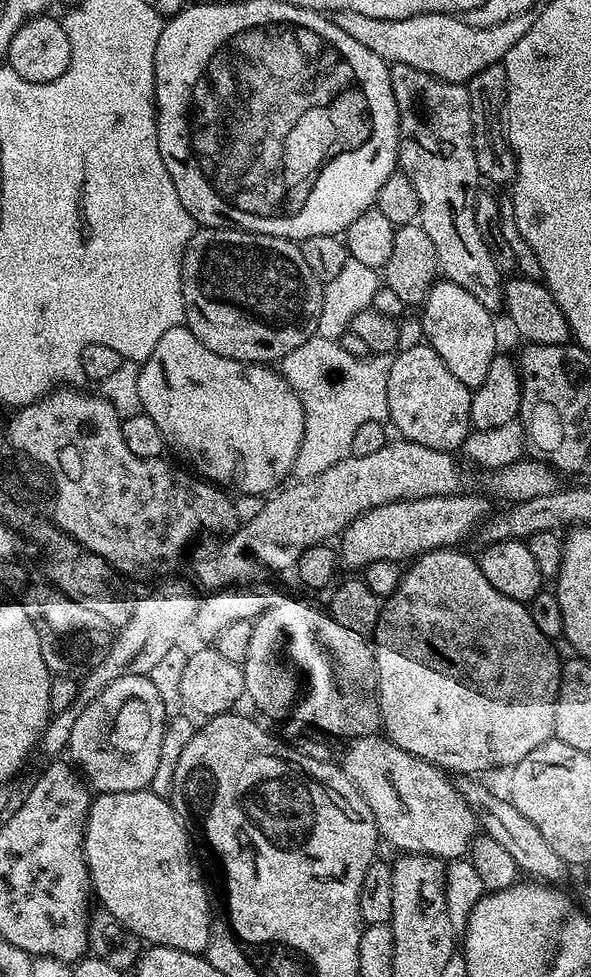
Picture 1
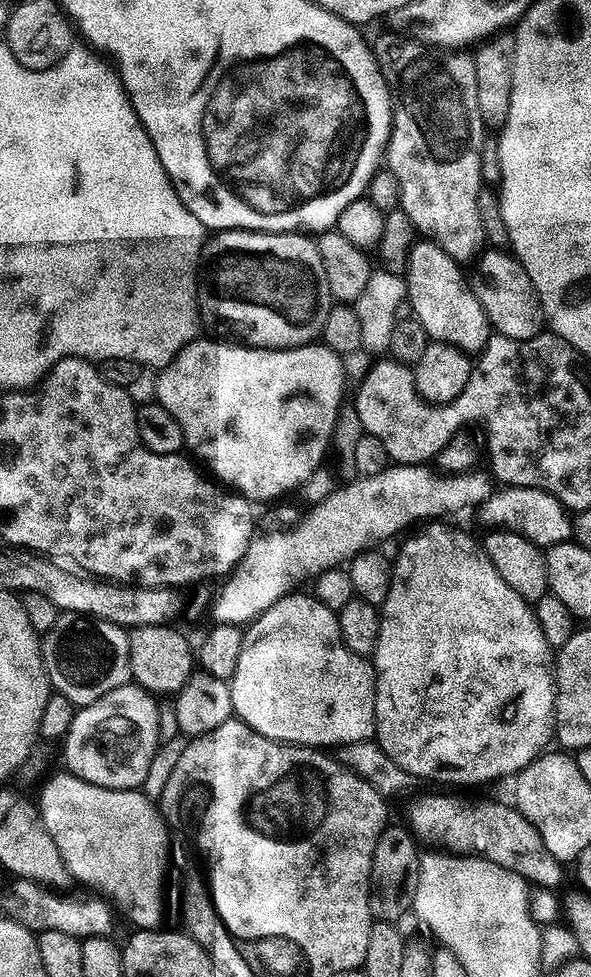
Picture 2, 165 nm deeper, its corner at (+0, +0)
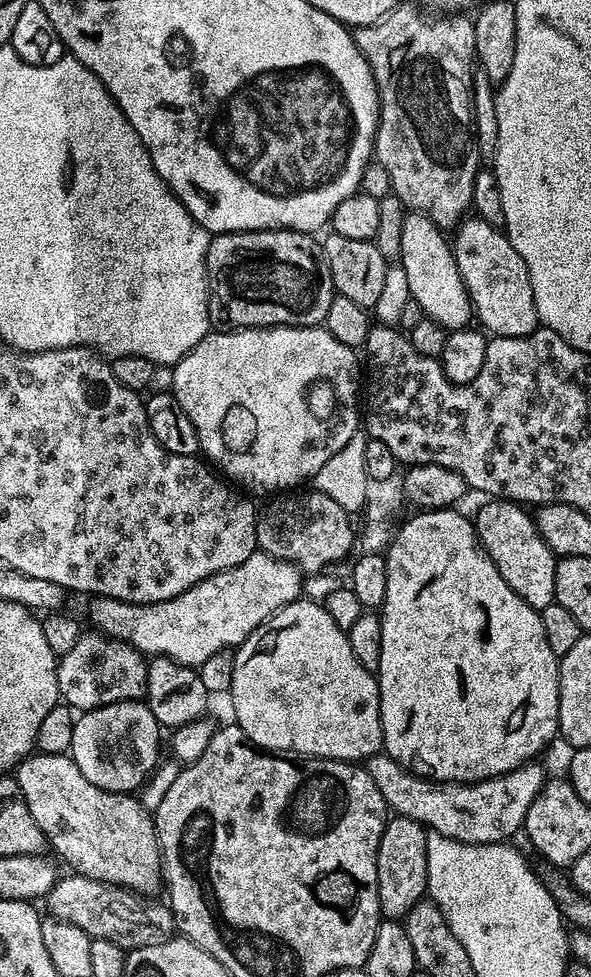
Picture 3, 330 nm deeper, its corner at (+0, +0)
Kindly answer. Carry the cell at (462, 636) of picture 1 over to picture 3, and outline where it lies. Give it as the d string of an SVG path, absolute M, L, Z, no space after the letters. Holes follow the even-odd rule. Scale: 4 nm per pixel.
M455 507L420 510L403 521L396 529L391 544L387 548L386 598L379 613L382 626L382 658L380 659L380 721L384 735L383 751L389 752L404 768L409 768L416 776L424 776L428 782L450 784L473 784L488 780L491 776L501 776L510 770L529 763L552 739L557 739L560 730L560 661L546 642L546 630L542 630L539 611L522 602L510 586L498 574L498 566L490 562L486 550L480 545L476 525Z

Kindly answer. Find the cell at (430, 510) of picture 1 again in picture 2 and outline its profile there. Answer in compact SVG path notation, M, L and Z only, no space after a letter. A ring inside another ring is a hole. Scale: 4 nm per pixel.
M511 486L501 487L493 491L478 506L480 520L488 530L503 530L522 534L530 542L534 542L542 550L547 550L558 542L566 542L573 539L574 520L569 509L554 494L537 488L513 488Z

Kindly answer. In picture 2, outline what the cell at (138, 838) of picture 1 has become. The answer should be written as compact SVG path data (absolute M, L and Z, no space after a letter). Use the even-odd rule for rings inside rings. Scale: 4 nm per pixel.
M67 770L50 776L43 781L38 807L40 821L62 854L63 867L88 890L121 908L137 929L159 929L170 832L157 805L143 791L94 786Z

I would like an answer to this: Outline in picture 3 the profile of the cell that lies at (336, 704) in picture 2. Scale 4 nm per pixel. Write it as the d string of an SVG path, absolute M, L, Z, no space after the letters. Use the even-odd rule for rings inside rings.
M301 598L279 608L269 620L262 622L242 641L234 652L234 682L230 693L232 712L235 723L248 735L248 739L261 750L277 754L292 753L301 758L315 758L317 760L346 760L349 762L364 762L367 756L378 753L384 746L382 722L380 721L380 682L379 679L358 658L354 658L354 650L350 650L350 642L345 629L334 623L334 618L326 614L323 603L307 598Z

